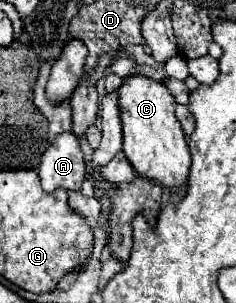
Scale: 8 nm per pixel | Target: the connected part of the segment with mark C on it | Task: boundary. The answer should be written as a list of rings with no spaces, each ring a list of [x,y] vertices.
[[[128,75],[122,79],[118,93],[120,121],[124,133],[122,151],[136,169],[138,175],[158,181],[166,193],[178,201],[186,187],[190,169],[190,151],[180,121],[176,119],[176,99],[162,81],[154,81],[146,75]]]

